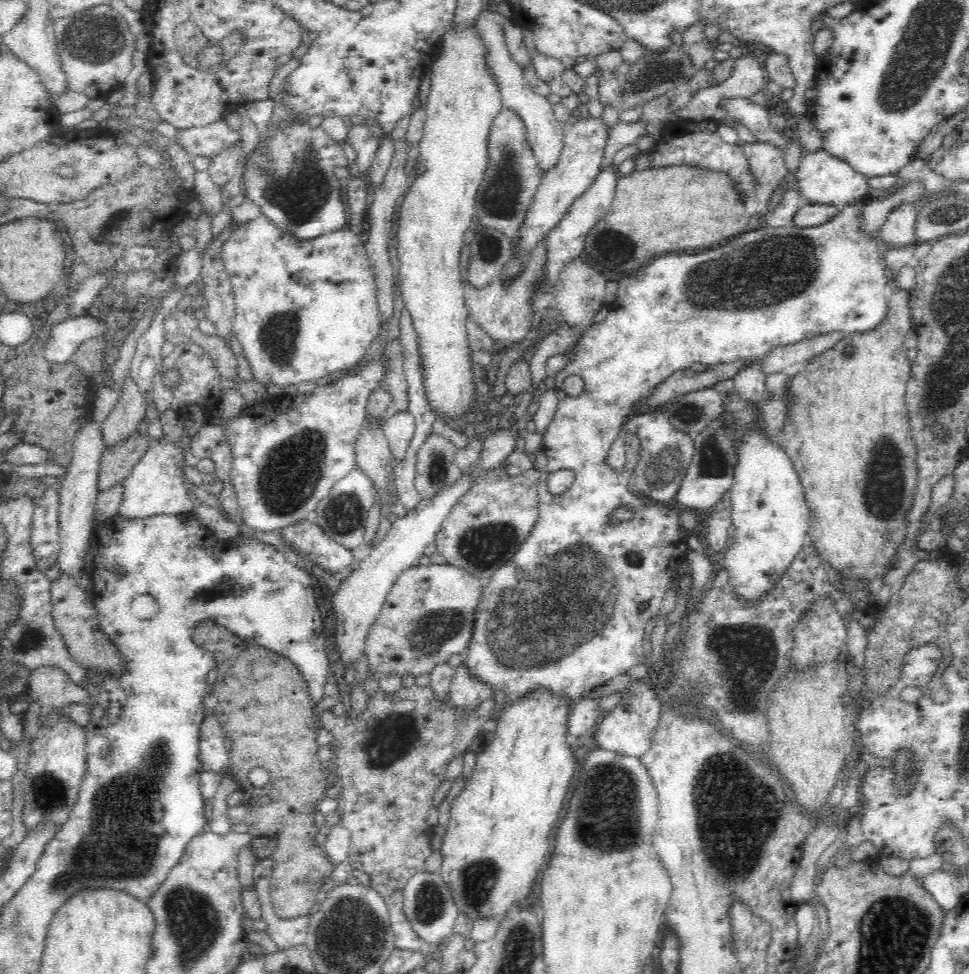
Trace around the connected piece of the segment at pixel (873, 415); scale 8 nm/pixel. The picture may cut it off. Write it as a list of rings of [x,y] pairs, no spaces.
[[[892,284],[888,297],[890,298],[889,312],[878,329],[864,334],[848,334],[840,342],[834,344],[832,348],[829,348],[827,352],[810,359],[804,370],[791,378],[787,388],[790,389],[790,393],[796,395],[796,398],[790,404],[792,412],[790,412],[790,418],[788,418],[787,426],[783,429],[781,436],[782,449],[790,459],[795,474],[799,478],[799,483],[802,485],[803,495],[810,511],[811,523],[808,541],[814,544],[820,556],[834,570],[841,573],[841,577],[846,581],[860,582],[860,584],[866,584],[866,588],[870,587],[870,597],[874,594],[875,589],[882,585],[881,581],[884,576],[888,576],[888,572],[892,570],[892,564],[894,564],[892,558],[896,558],[900,548],[907,544],[906,538],[908,538],[908,528],[910,528],[911,522],[906,516],[908,516],[910,508],[914,506],[916,488],[918,488],[917,445],[912,438],[909,414],[905,403],[906,384],[912,377],[913,364],[908,360],[908,349],[904,343],[906,334],[913,328],[913,317],[909,310],[909,294],[896,289],[895,284]]]

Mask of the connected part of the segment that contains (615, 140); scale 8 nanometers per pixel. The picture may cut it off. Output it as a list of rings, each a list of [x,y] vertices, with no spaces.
[[[639,118],[635,122],[622,122],[622,120],[618,119],[616,124],[612,126],[612,130],[610,130],[601,168],[612,162],[612,158],[614,158],[614,154],[618,150],[622,150],[627,144],[632,144],[638,136],[646,134],[646,128],[648,128],[646,119]]]

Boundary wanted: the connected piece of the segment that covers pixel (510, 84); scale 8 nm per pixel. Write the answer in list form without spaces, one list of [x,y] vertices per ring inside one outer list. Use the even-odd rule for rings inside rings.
[[[484,6],[480,12],[480,17],[474,23],[482,31],[484,43],[488,45],[488,53],[490,53],[488,65],[490,65],[490,69],[494,73],[494,79],[496,79],[496,83],[498,83],[500,88],[503,107],[514,109],[524,119],[524,123],[526,123],[526,138],[535,154],[540,170],[546,174],[546,172],[550,172],[558,164],[558,158],[560,158],[564,146],[564,129],[566,126],[554,116],[553,105],[547,98],[534,92],[530,84],[524,80],[524,68],[512,60],[507,47],[503,43],[500,19],[501,16],[497,16],[495,12],[487,10]]]

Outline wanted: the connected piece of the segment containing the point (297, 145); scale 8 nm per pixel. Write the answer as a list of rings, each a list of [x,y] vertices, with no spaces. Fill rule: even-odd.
[[[295,118],[285,121],[279,127],[272,127],[269,123],[268,128],[267,141],[258,142],[255,151],[242,167],[241,188],[245,197],[252,200],[274,224],[300,240],[310,240],[344,228],[349,213],[345,211],[344,203],[340,199],[339,178],[333,171],[336,165],[354,166],[352,160],[346,157],[344,142],[336,142],[326,135],[321,127],[311,128],[308,122],[297,122]]]

